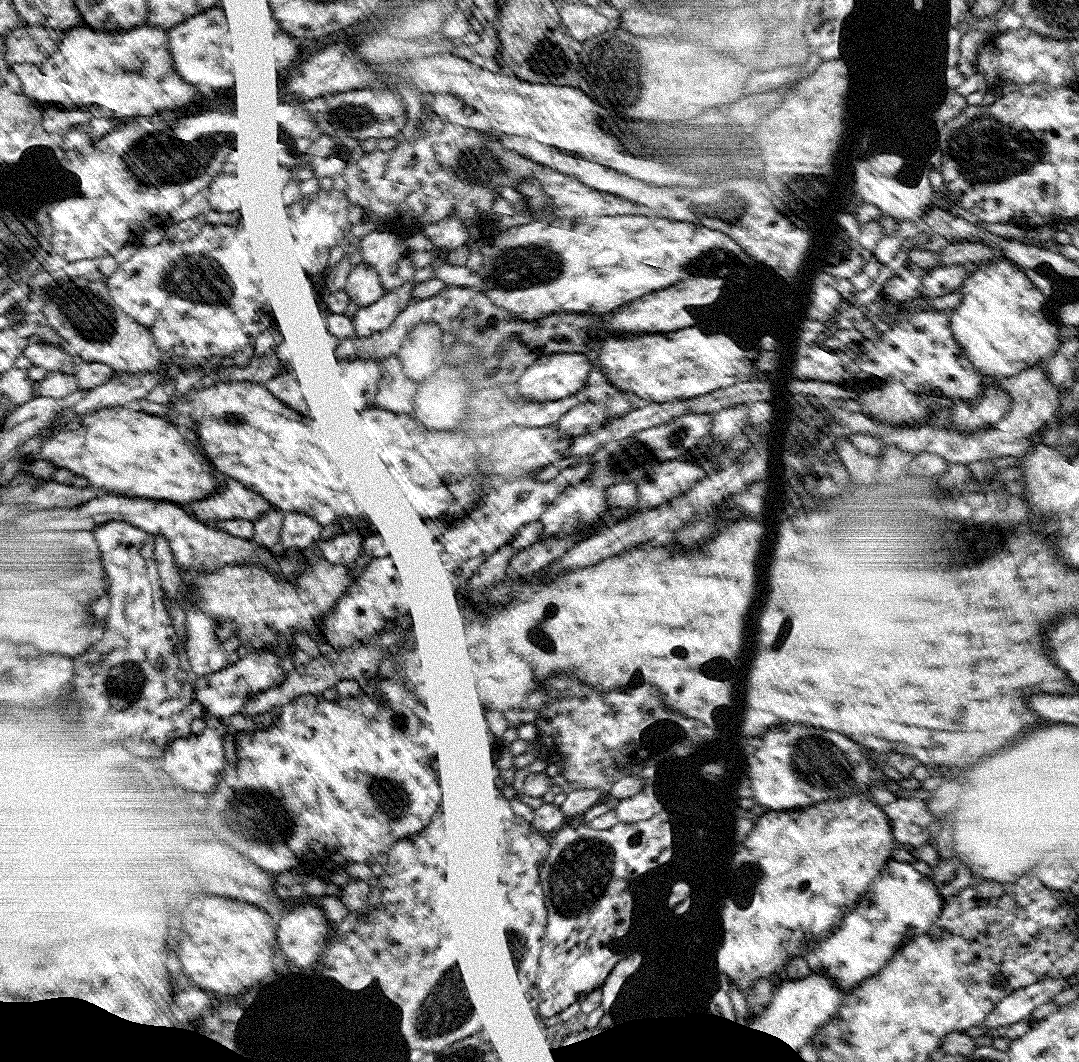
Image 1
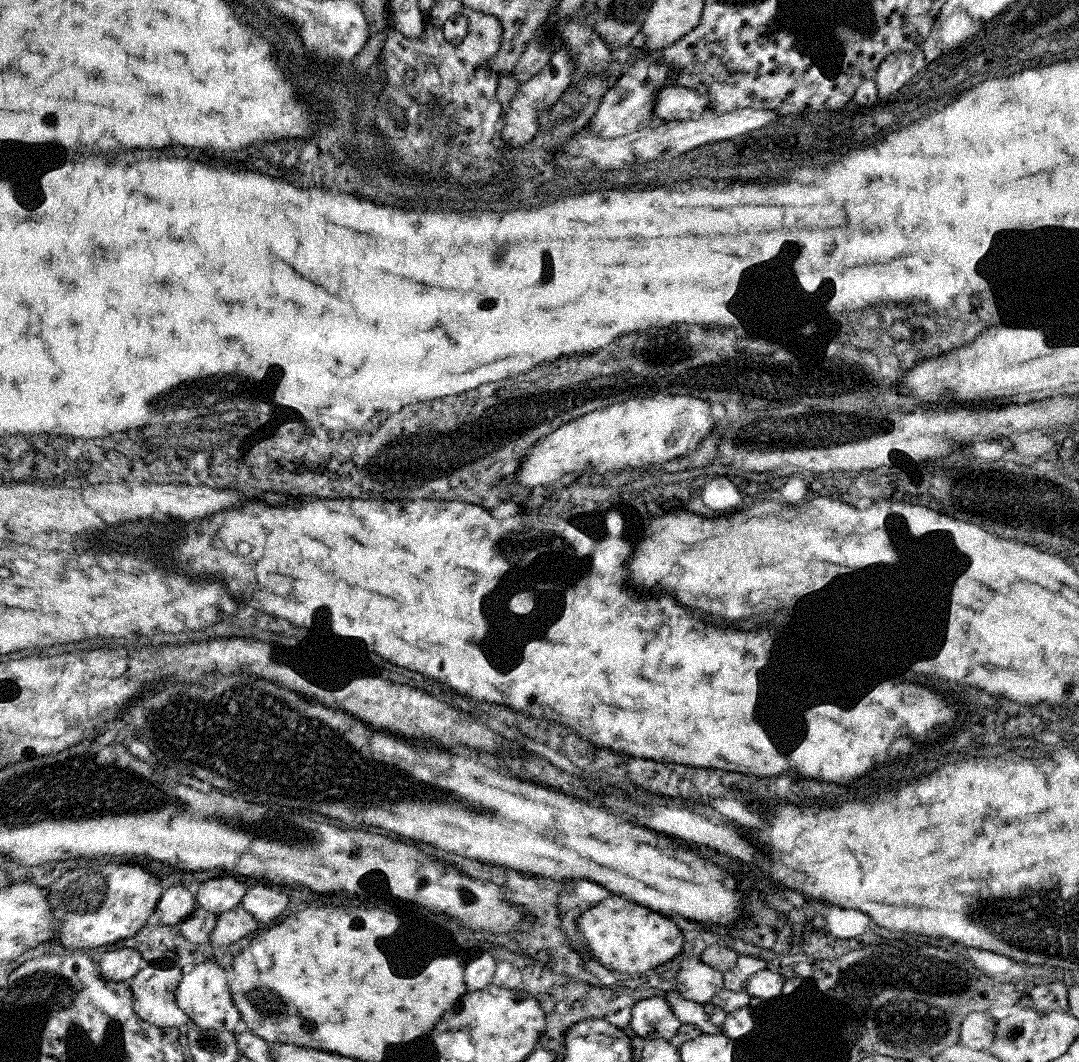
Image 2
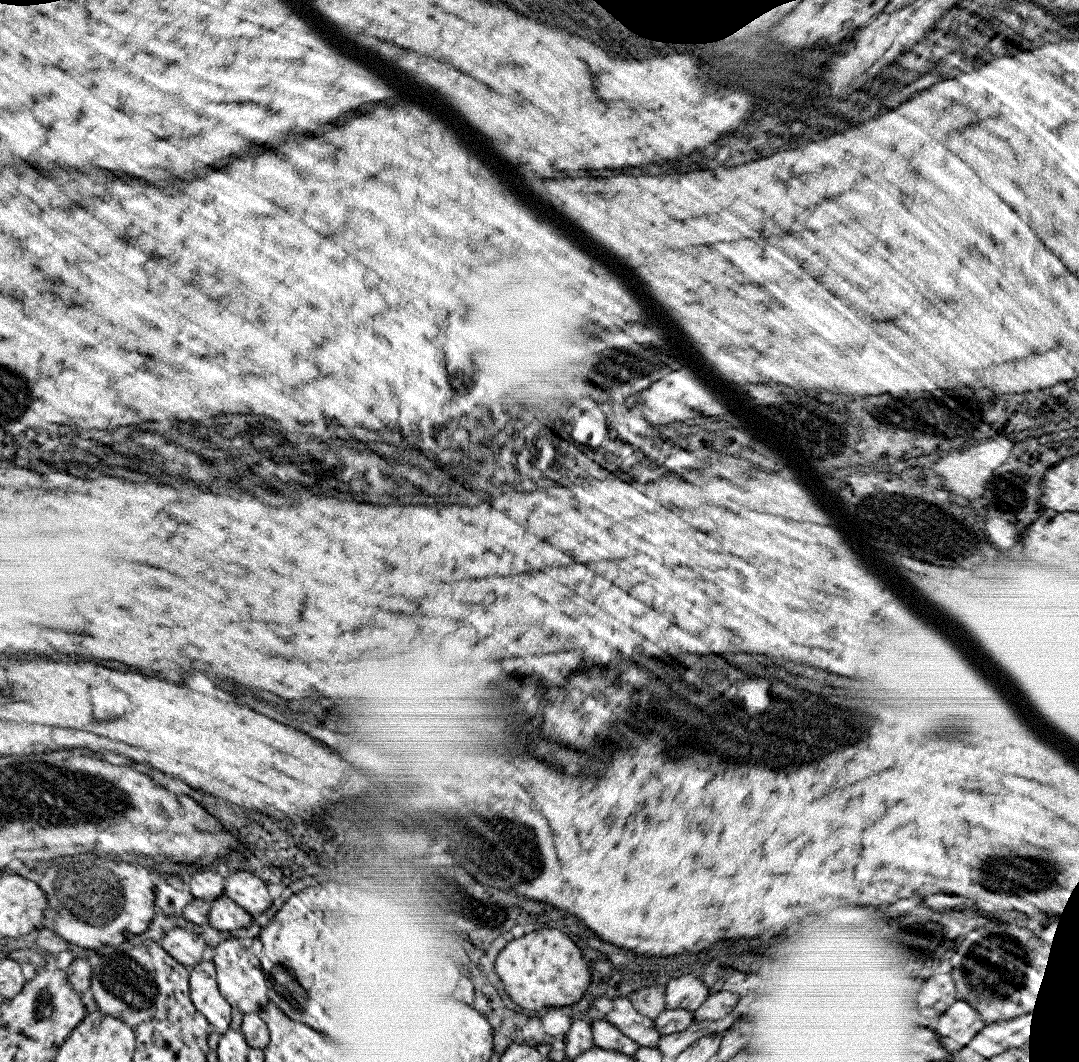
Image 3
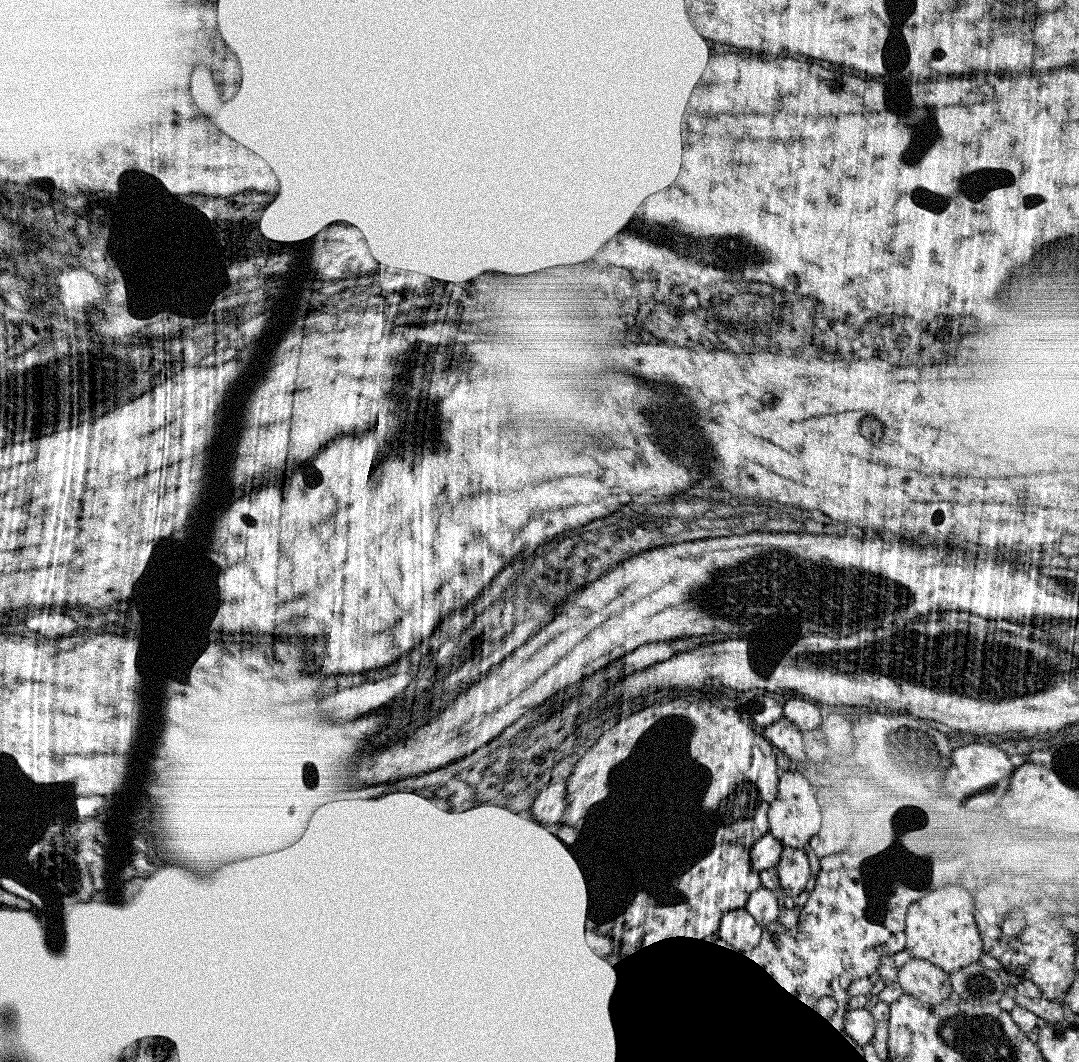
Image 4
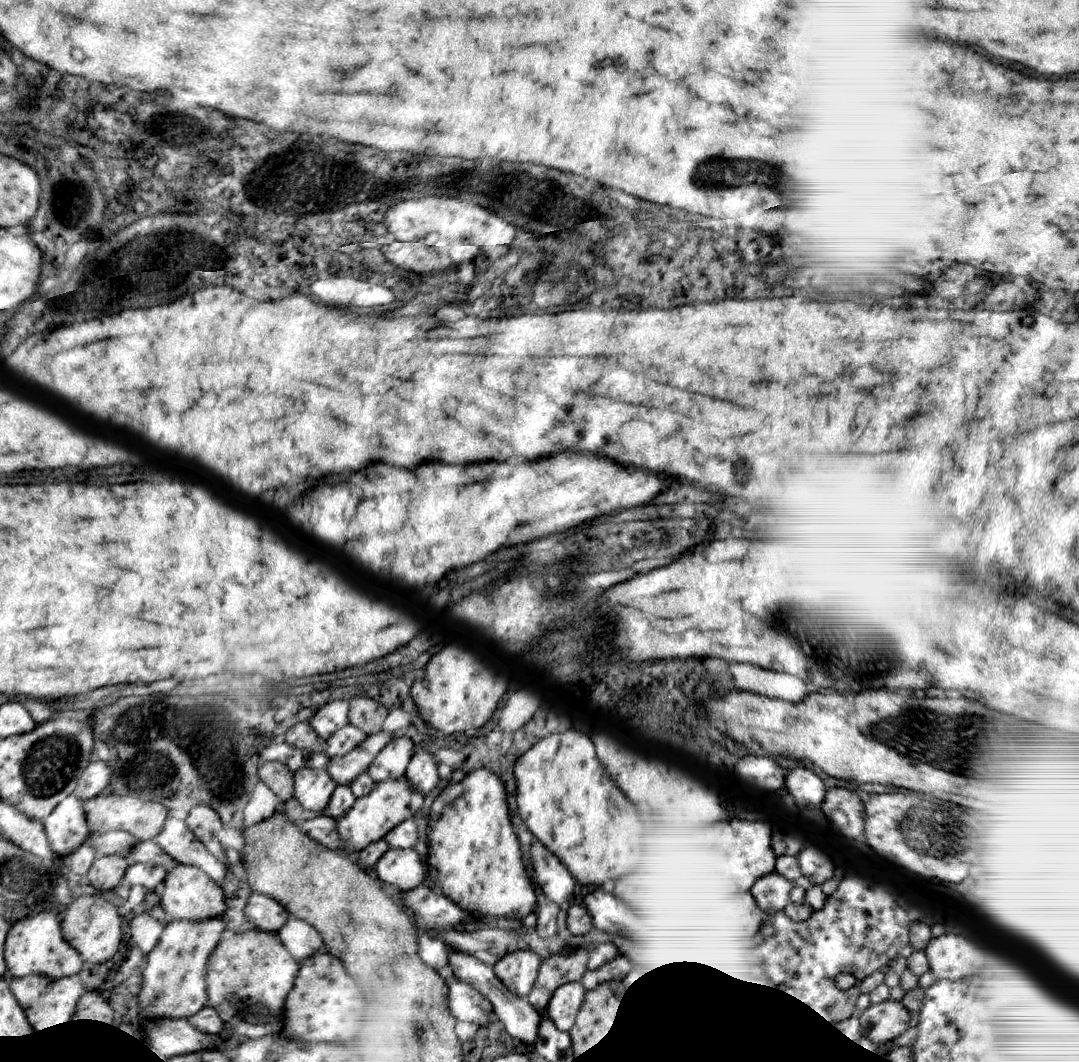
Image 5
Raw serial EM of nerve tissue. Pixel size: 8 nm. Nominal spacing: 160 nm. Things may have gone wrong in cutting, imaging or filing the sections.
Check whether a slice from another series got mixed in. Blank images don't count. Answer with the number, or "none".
1

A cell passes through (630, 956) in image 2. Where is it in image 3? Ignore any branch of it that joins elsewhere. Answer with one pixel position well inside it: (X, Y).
(543, 970)

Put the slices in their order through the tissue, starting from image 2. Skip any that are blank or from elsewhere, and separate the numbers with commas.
2, 4, 5, 3

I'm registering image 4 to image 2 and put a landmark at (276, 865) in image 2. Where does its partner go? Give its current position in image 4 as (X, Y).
(745, 679)

